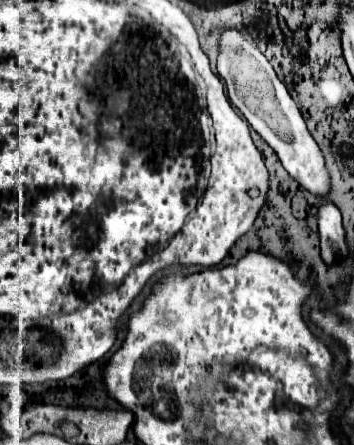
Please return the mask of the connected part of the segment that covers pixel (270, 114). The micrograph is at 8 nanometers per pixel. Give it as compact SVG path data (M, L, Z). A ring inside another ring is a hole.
M226 30L220 38L220 56L218 56L218 74L228 88L230 98L236 100L236 108L244 114L248 124L268 142L268 146L278 154L286 172L314 196L326 200L330 194L330 172L326 170L324 154L318 148L316 140L306 128L306 122L288 94L286 86L278 80L272 64L266 56L244 38L238 30Z

